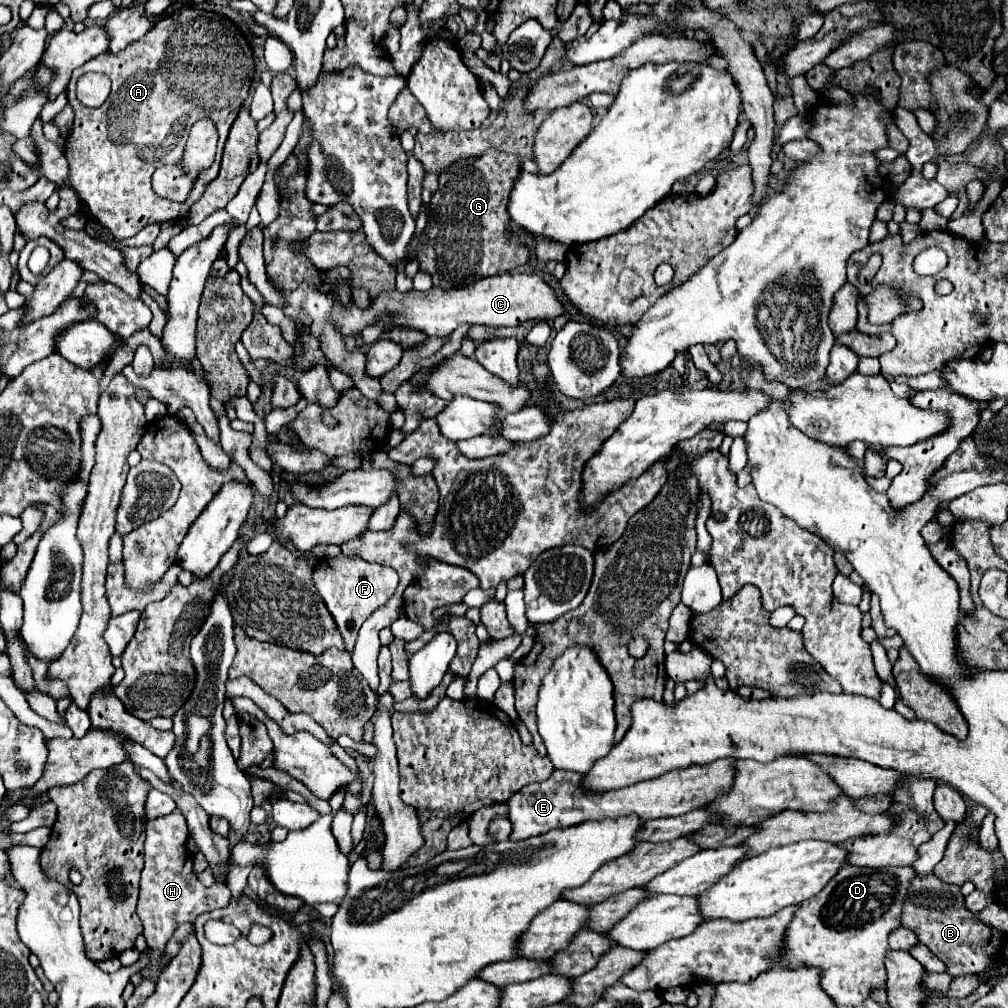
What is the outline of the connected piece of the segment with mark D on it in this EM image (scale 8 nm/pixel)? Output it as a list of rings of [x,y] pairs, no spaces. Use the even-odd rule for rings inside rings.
[[[846,865],[830,883],[796,911],[780,967],[816,965],[822,969],[822,987],[838,1005],[862,1005],[872,991],[886,985],[884,957],[890,953],[888,935],[902,925],[900,913],[916,871],[912,867],[856,867]]]

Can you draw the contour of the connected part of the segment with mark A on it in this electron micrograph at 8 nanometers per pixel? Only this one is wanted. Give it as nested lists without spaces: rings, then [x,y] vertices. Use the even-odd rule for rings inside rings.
[[[182,7],[170,17],[164,17],[154,29],[150,29],[140,41],[134,41],[120,53],[102,53],[90,59],[86,65],[78,67],[72,73],[66,95],[70,105],[74,107],[74,127],[66,143],[66,157],[70,163],[70,181],[76,189],[80,201],[86,205],[88,213],[108,227],[116,239],[128,239],[136,235],[150,223],[166,223],[166,221],[182,221],[188,215],[190,205],[200,199],[206,183],[210,183],[220,169],[220,157],[224,149],[224,141],[228,131],[244,105],[248,91],[252,87],[256,73],[256,57],[250,41],[244,37],[240,27],[226,19],[220,13],[204,11],[196,7]],[[90,71],[98,71],[110,77],[112,93],[100,107],[86,107],[76,97],[76,81]],[[210,117],[218,127],[218,151],[212,167],[202,169],[194,181],[194,187],[186,201],[172,203],[154,193],[150,185],[150,177],[156,167],[176,163],[182,157],[184,143],[188,139],[190,127],[202,119]]]

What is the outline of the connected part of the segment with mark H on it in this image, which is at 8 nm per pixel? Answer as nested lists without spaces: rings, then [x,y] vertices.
[[[178,809],[176,813],[146,823],[146,855],[140,881],[138,915],[142,920],[146,943],[154,951],[164,951],[164,945],[176,931],[176,925],[194,923],[200,913],[228,907],[228,901],[232,897],[226,885],[204,887],[196,879],[192,869],[192,853],[186,849],[186,837],[186,821]]]

